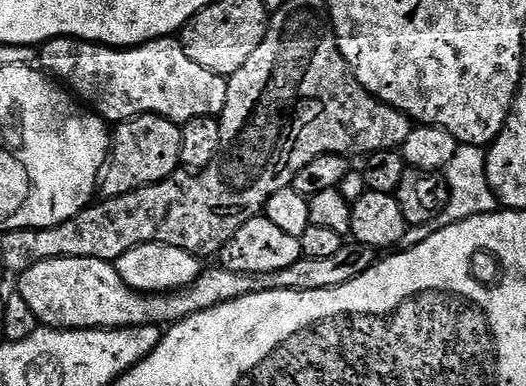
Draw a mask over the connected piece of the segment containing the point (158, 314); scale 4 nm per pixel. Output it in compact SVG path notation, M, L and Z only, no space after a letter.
M343 242L340 250L332 257L303 257L296 265L288 265L288 269L280 269L280 273L236 273L225 271L221 266L215 266L215 271L203 270L198 280L191 286L173 293L150 293L133 291L120 277L117 266L104 259L49 259L32 265L32 269L21 272L22 287L20 294L28 301L29 308L36 313L39 324L43 327L56 327L60 331L79 331L89 327L139 327L145 323L173 325L188 316L204 309L212 309L218 303L227 303L252 293L275 291L276 289L292 289L293 291L311 291L312 289L332 289L360 277L373 267L376 262L375 248L355 243Z

